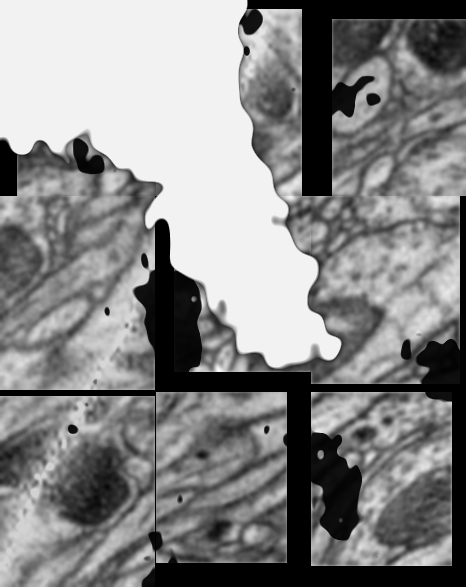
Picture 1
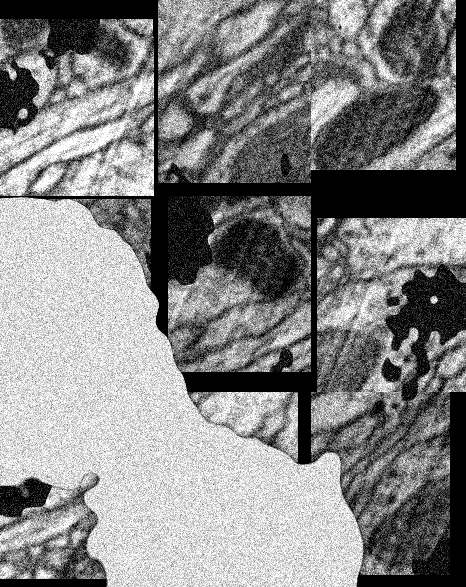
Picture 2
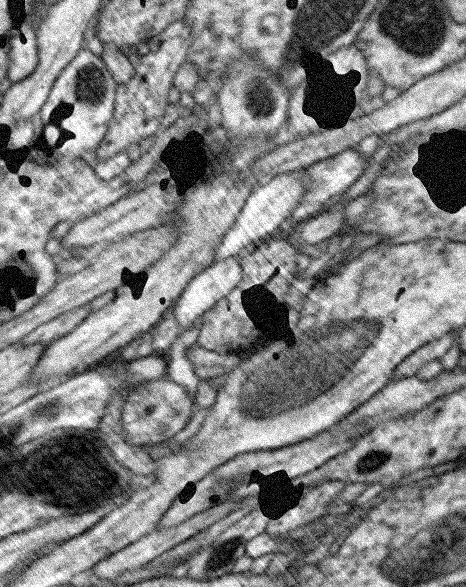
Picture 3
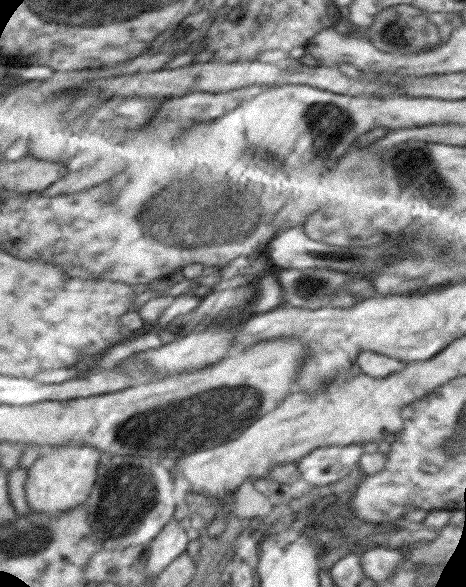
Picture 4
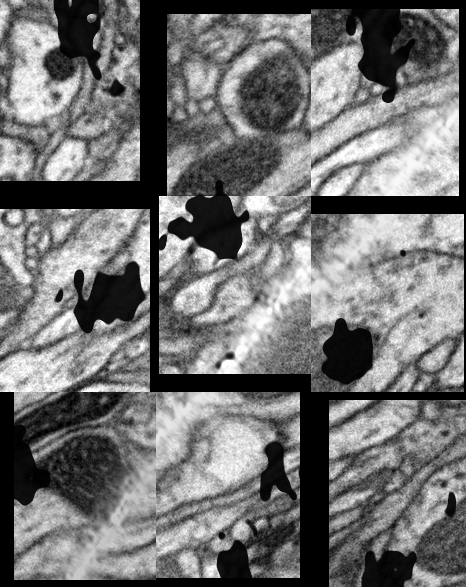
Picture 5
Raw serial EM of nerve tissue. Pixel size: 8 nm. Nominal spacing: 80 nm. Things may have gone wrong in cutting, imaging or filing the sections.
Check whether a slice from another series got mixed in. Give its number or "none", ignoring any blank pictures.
none

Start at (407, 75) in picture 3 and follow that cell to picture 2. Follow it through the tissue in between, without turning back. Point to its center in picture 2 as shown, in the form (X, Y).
(103, 52)

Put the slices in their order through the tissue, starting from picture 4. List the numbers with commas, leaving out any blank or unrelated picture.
4, 2, 5, 1, 3

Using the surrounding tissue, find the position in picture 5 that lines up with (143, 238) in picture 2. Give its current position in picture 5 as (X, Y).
(116, 34)

